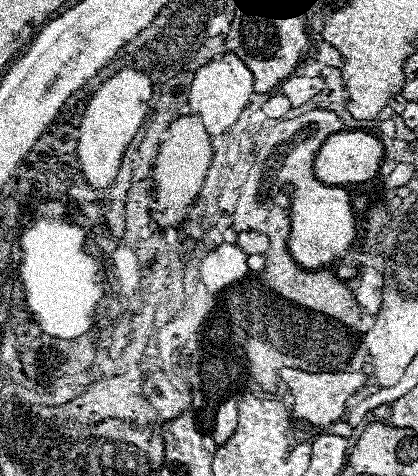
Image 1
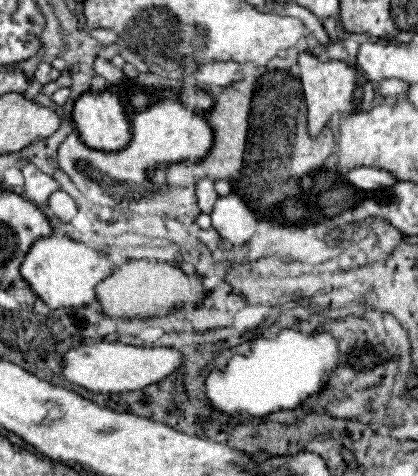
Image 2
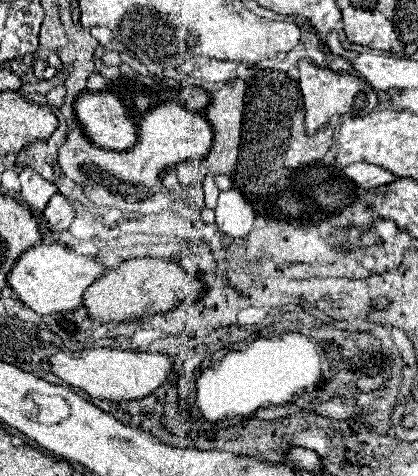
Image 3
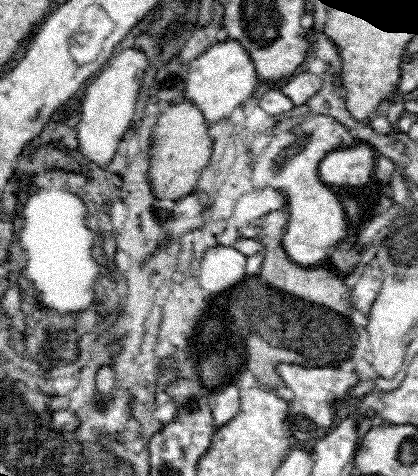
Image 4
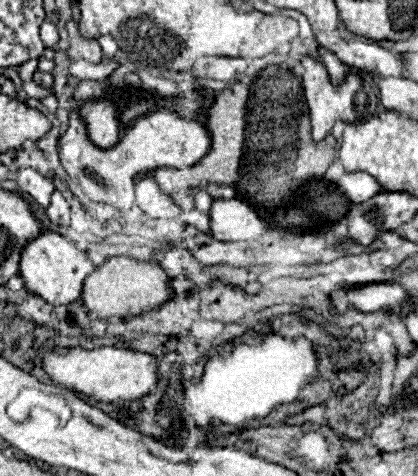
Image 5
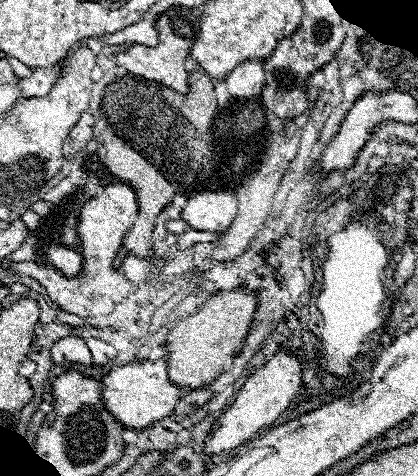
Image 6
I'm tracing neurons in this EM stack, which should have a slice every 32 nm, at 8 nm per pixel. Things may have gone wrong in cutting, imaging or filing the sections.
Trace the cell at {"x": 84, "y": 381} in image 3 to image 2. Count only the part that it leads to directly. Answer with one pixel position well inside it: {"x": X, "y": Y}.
{"x": 110, "y": 368}

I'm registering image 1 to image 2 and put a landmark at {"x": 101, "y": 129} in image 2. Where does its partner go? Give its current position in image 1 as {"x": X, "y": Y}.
{"x": 340, "y": 156}

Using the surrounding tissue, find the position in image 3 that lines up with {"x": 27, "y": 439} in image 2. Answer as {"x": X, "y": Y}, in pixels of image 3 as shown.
{"x": 30, "y": 434}

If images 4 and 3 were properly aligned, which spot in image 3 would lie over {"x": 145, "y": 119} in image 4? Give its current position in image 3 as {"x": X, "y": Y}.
{"x": 109, "y": 334}

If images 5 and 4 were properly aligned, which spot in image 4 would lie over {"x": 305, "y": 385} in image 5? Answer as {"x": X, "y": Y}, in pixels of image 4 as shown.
{"x": 41, "y": 292}

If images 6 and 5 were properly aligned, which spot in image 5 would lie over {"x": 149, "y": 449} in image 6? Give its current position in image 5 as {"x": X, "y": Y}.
{"x": 13, "y": 307}

